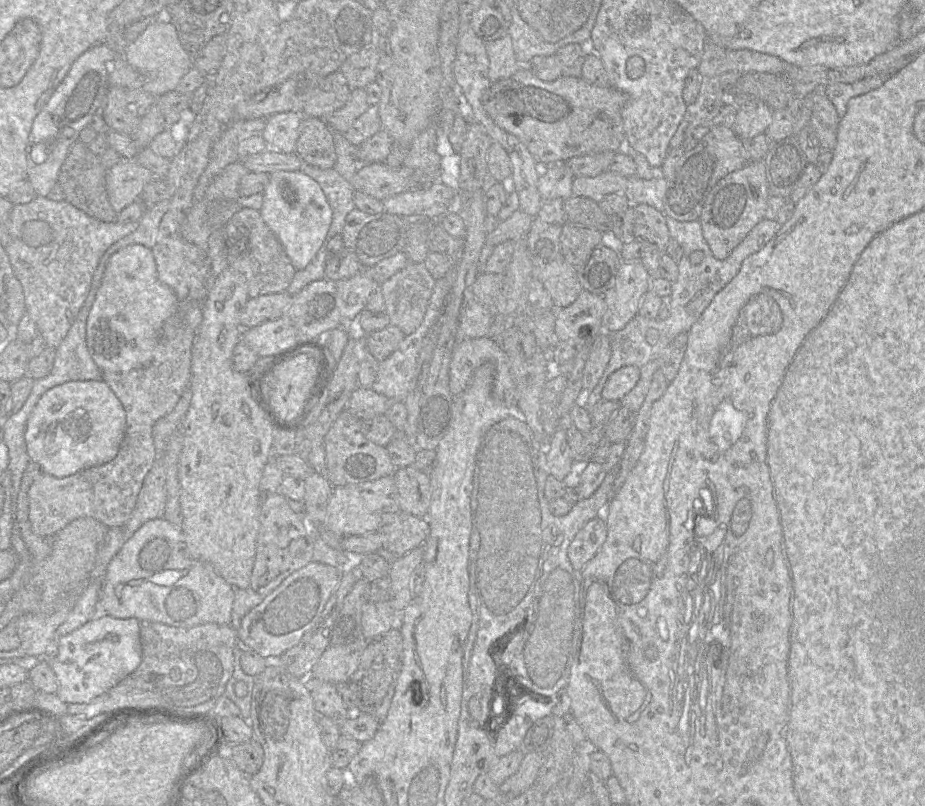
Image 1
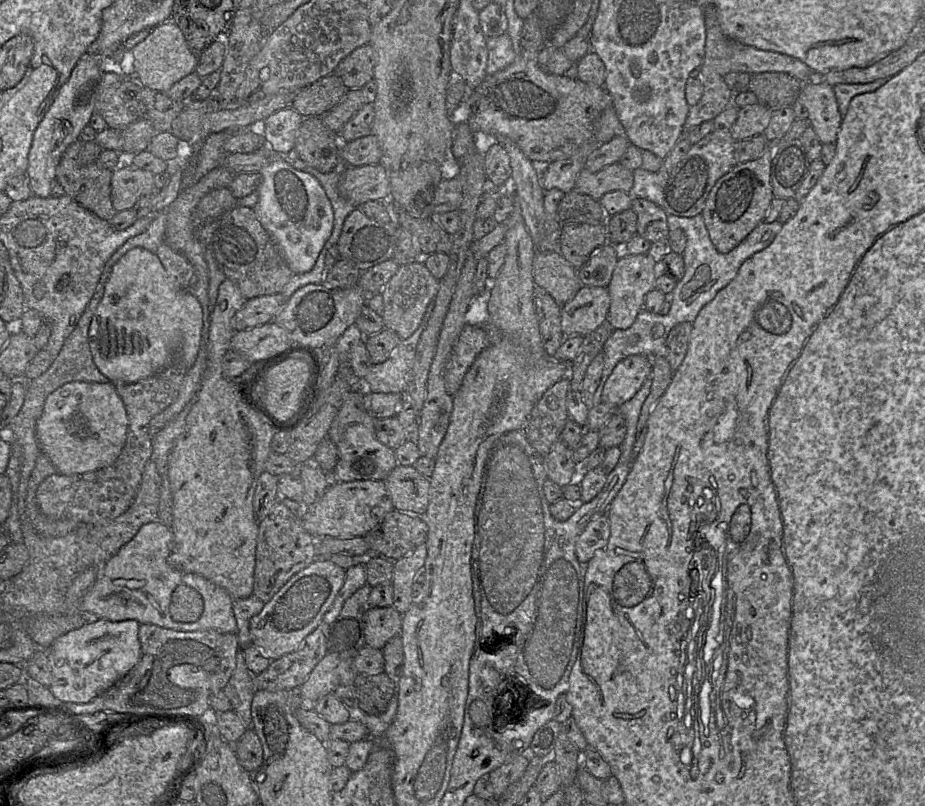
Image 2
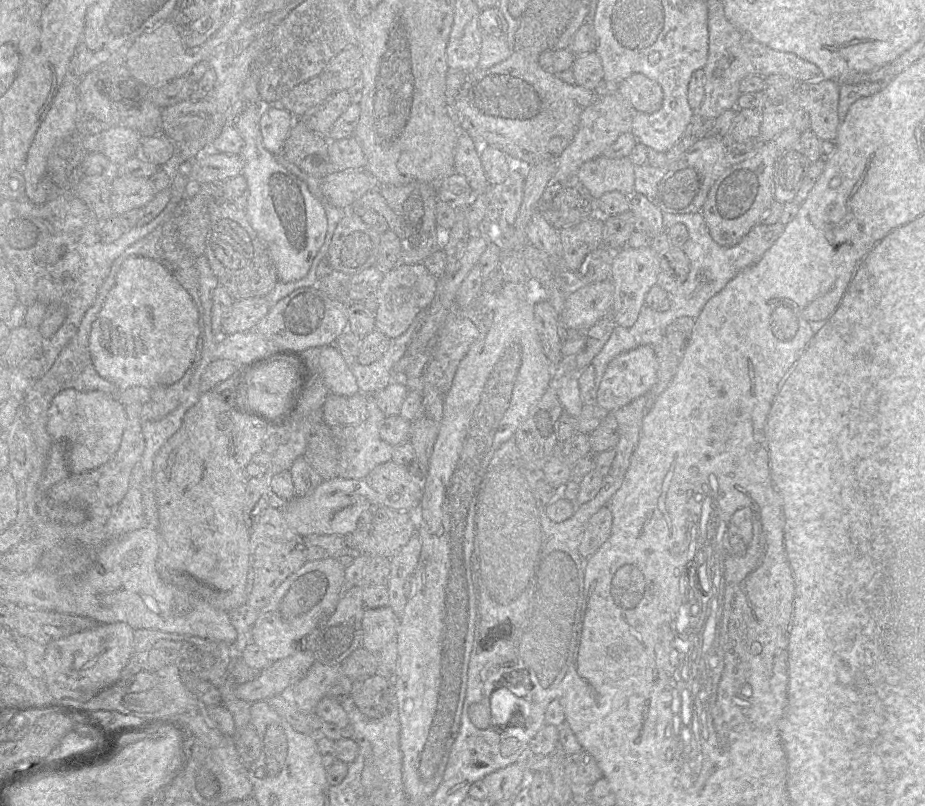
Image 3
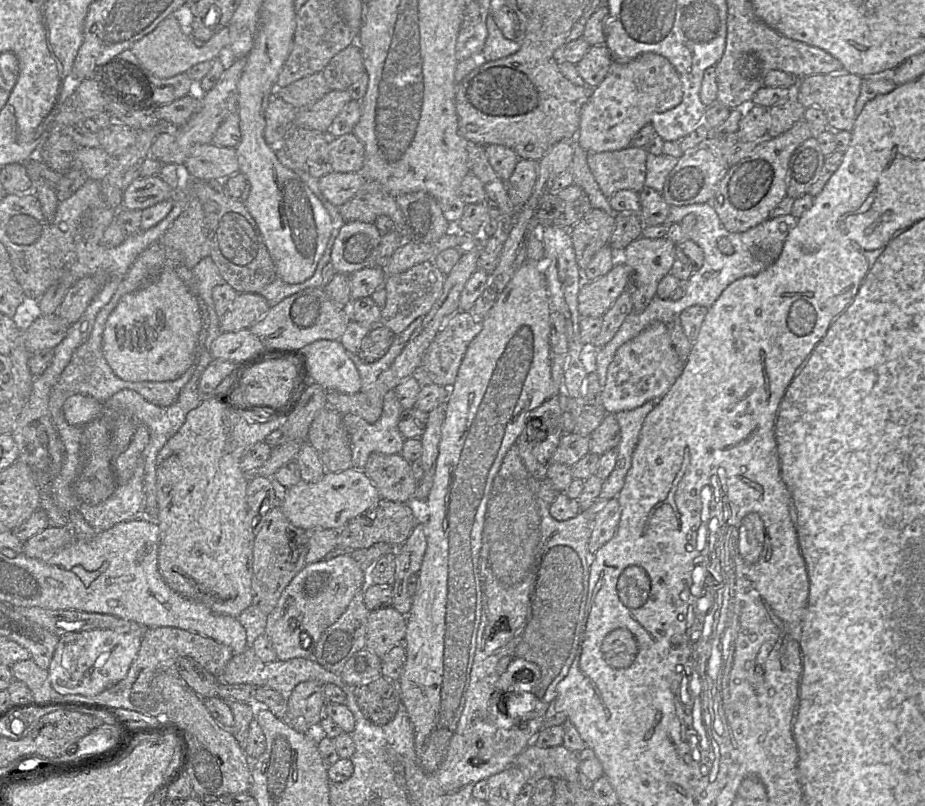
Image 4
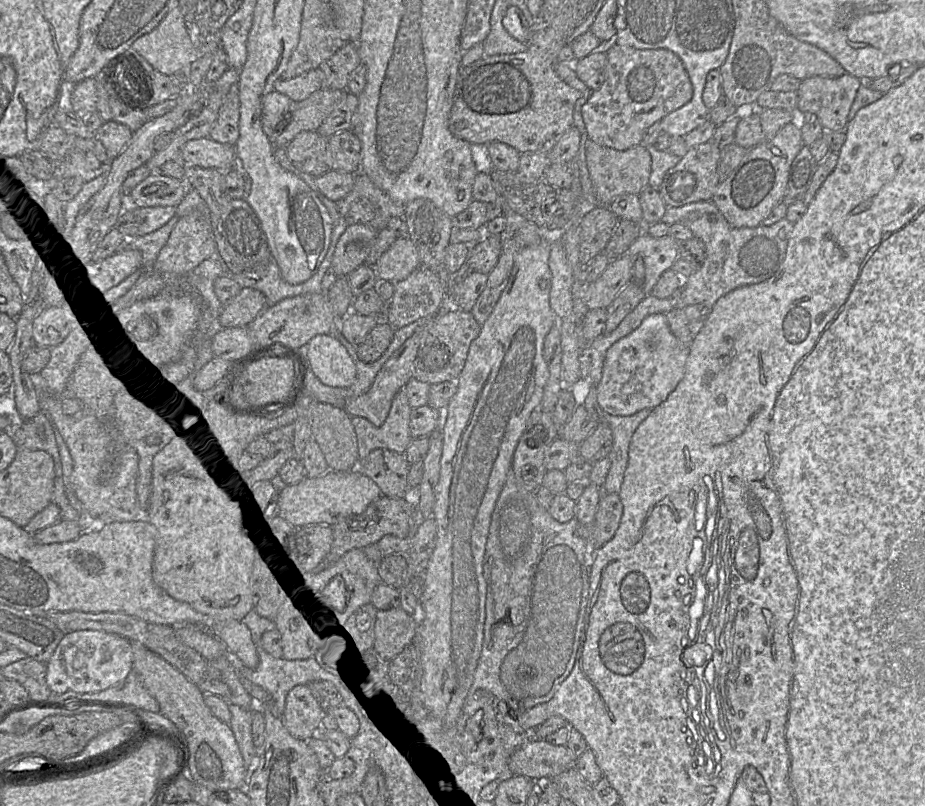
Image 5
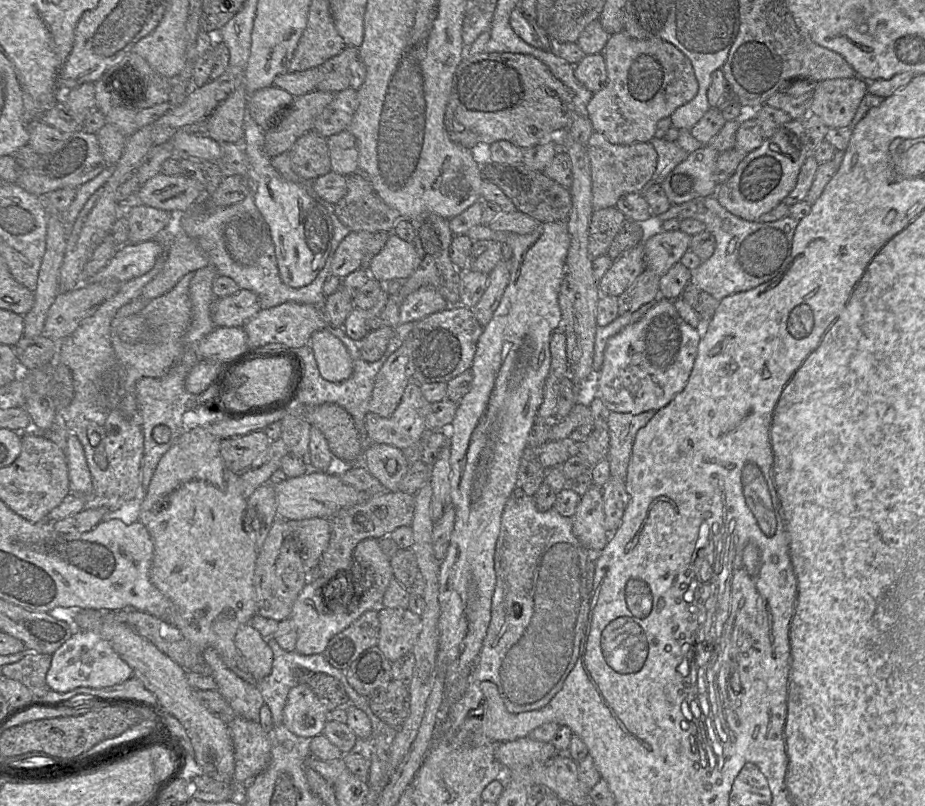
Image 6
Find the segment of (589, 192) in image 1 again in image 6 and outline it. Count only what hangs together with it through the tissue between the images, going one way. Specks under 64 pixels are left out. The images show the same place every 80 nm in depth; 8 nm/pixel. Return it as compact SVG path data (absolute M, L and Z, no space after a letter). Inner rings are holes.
M593 132L586 144L586 150L591 170L593 210L615 207L621 197L641 193L653 178L657 165L657 152L650 142L615 145L603 135Z

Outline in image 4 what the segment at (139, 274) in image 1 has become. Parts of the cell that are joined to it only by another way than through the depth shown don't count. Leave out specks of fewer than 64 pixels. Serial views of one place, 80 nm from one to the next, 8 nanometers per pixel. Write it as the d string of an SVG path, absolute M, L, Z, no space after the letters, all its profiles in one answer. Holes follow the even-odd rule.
M174 269L163 270L138 290L124 295L109 315L102 339L105 359L123 380L169 381L180 377L191 365L201 330L201 313L197 301Z

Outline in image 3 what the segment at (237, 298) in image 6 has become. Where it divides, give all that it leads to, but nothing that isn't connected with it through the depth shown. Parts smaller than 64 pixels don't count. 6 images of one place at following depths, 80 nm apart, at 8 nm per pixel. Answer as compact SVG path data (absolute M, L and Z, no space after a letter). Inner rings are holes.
M266 296L235 300L222 322L222 335L255 328L256 324L269 312L271 306Z

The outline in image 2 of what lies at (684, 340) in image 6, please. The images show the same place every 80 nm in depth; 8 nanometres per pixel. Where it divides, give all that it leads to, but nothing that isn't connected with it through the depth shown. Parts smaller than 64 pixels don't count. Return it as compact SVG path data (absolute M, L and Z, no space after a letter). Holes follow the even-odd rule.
M632 355L617 363L602 390L602 402L619 407L630 400L651 376L652 359Z

